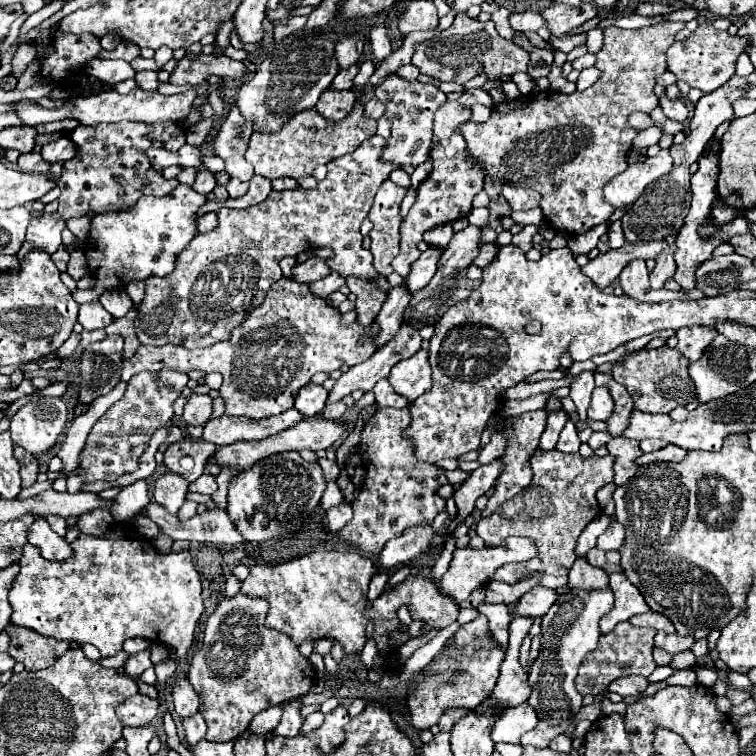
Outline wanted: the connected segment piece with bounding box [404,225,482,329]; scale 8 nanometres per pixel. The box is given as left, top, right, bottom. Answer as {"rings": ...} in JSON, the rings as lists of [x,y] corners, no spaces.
{"rings":[[[468,225],[464,231],[454,233],[454,237],[450,239],[448,247],[444,249],[438,261],[438,271],[432,277],[432,281],[424,289],[412,295],[412,301],[408,309],[404,311],[404,321],[408,325],[412,325],[414,329],[420,329],[422,325],[434,325],[448,311],[450,305],[466,299],[468,293],[474,289],[474,285],[478,285],[478,281],[472,281],[466,277],[466,269],[472,265],[472,261],[480,253],[480,245],[482,245],[480,237],[482,237],[482,227],[474,227],[474,225]]]}

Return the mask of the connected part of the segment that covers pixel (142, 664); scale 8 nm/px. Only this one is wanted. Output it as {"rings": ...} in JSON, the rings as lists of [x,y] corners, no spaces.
{"rings":[[[146,649],[146,651],[140,651],[138,655],[132,655],[132,657],[126,659],[126,663],[124,663],[124,673],[126,673],[130,679],[138,681],[140,675],[142,675],[148,667],[152,667],[152,661],[150,661],[150,651]]]}

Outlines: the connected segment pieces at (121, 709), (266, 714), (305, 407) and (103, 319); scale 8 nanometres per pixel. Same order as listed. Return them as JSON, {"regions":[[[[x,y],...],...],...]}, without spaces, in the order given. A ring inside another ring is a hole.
{"regions":[[[[134,695],[116,707],[116,715],[126,727],[142,727],[156,717],[158,699],[150,699],[146,695]]],[[[280,705],[270,707],[267,710],[261,711],[252,719],[248,730],[258,735],[265,735],[267,732],[275,729],[281,717],[282,707]]],[[[308,383],[308,385],[304,385],[304,389],[300,389],[300,393],[294,401],[294,407],[302,413],[302,417],[314,417],[316,413],[324,411],[326,399],[328,399],[326,389],[322,389],[320,385]]],[[[92,301],[92,303],[84,303],[80,305],[80,315],[78,315],[78,321],[84,329],[102,329],[106,327],[114,317],[98,303],[98,301]]]]}

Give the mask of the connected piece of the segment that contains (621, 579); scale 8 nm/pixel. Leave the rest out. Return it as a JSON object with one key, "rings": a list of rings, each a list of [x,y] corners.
{"rings":[[[624,573],[610,575],[610,589],[614,591],[614,607],[600,619],[600,631],[610,633],[618,623],[628,621],[632,615],[650,611],[642,593],[626,579]]]}

